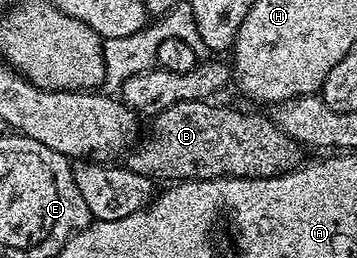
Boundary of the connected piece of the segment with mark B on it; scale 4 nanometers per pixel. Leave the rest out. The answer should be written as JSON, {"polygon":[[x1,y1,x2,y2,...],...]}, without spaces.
{"polygon":[[179,100,166,110,151,117,152,129,148,137,141,139,127,153,126,167,143,176,149,176,154,182,179,182,181,180,221,180,223,176,234,178,266,178,280,176,300,167,302,146,291,140,276,125,275,119,264,116,251,116,248,112,239,112,236,108,223,108,208,100]]}

